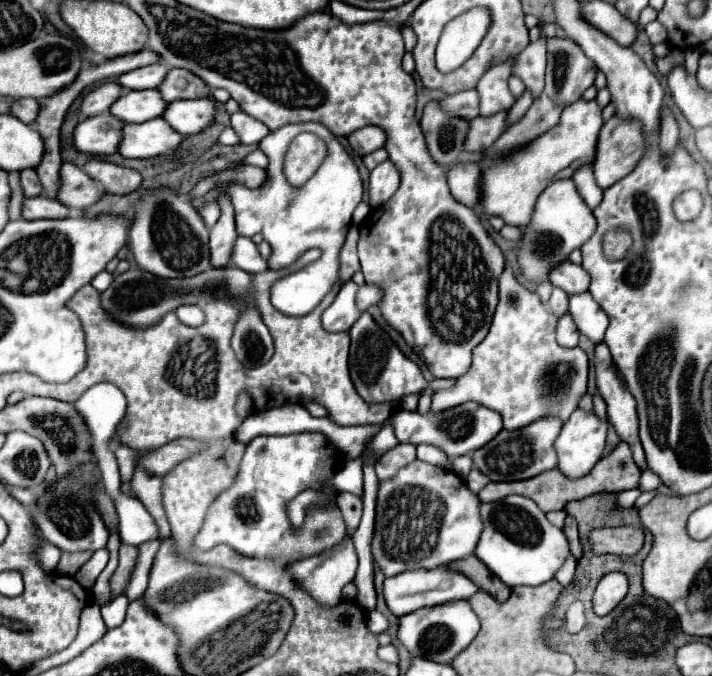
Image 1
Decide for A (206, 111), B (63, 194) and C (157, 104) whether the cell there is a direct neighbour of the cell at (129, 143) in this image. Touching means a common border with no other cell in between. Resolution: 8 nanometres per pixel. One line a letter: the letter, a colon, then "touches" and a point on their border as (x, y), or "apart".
A: touches (172, 127)
B: apart
C: touches (142, 122)

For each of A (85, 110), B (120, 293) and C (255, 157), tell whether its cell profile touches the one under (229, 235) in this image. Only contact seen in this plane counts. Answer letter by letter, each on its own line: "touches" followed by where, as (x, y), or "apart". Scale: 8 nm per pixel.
A: apart
B: touches (220, 266)
C: apart

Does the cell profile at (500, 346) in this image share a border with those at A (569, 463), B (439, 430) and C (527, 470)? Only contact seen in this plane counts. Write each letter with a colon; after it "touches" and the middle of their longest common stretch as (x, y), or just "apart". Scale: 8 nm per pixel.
A: touches (570, 415)
B: touches (474, 402)
C: touches (533, 422)

